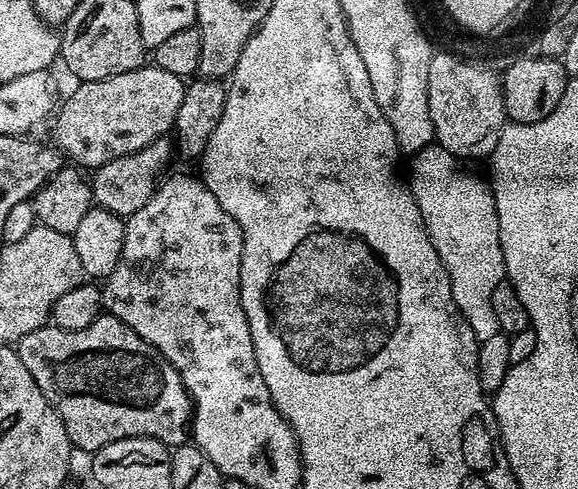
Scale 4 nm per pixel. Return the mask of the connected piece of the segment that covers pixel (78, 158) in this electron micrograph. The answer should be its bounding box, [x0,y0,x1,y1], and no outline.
[53,64,187,168]

